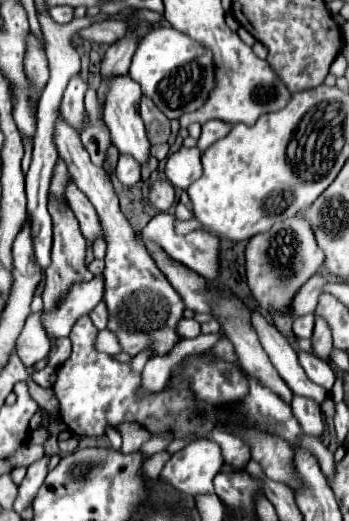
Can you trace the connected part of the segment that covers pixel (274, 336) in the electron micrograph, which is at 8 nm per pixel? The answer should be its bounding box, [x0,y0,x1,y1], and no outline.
[252,310,328,404]

